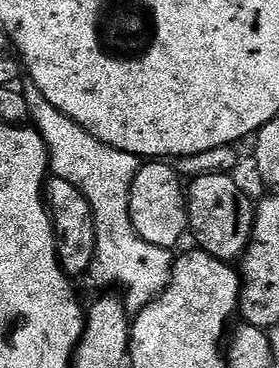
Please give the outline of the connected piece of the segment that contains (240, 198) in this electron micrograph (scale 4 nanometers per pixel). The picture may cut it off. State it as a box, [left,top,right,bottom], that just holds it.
[186,173,256,261]

